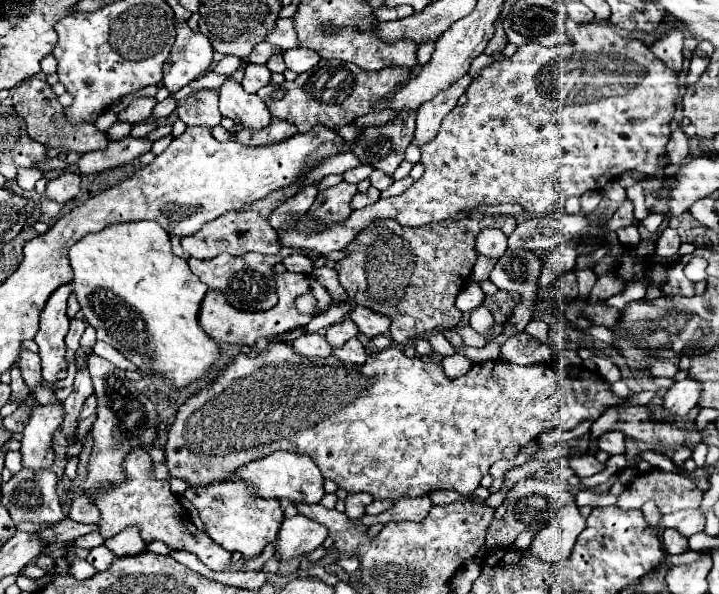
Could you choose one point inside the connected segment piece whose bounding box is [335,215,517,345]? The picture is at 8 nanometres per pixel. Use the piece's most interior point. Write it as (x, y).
(412, 274)

